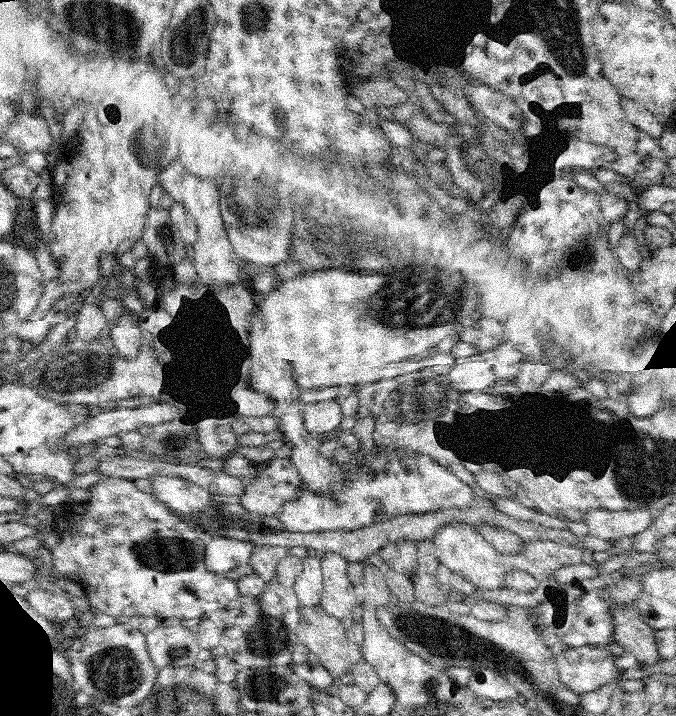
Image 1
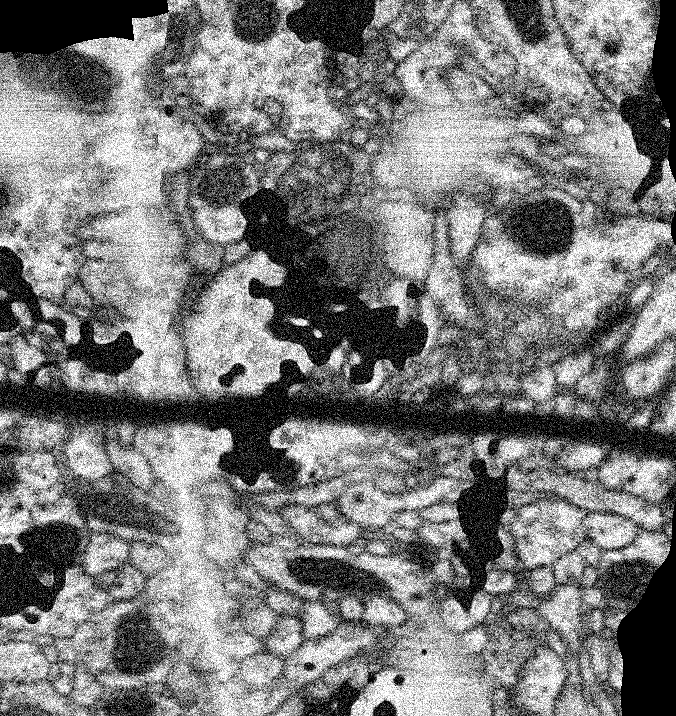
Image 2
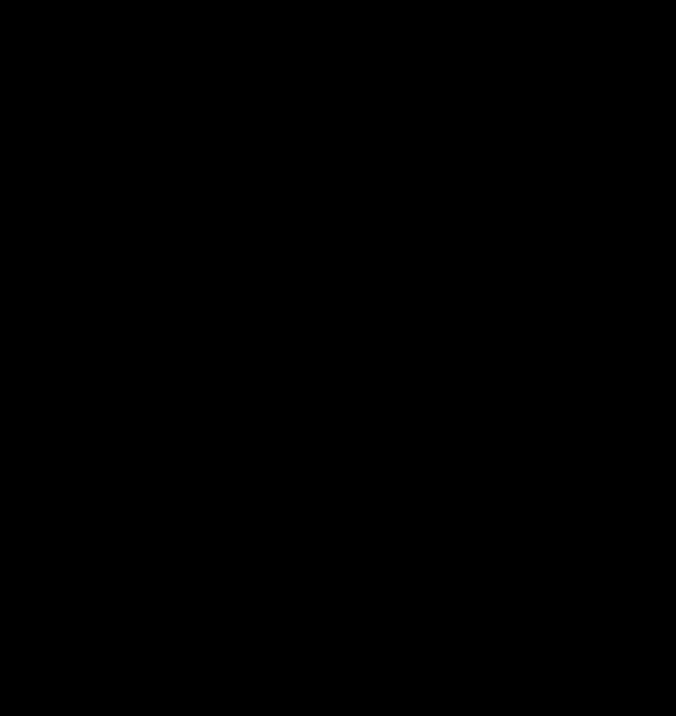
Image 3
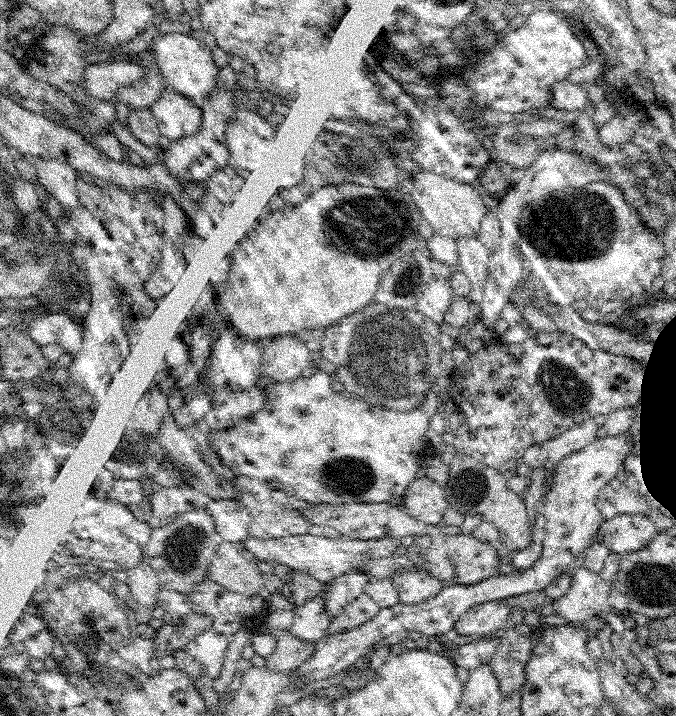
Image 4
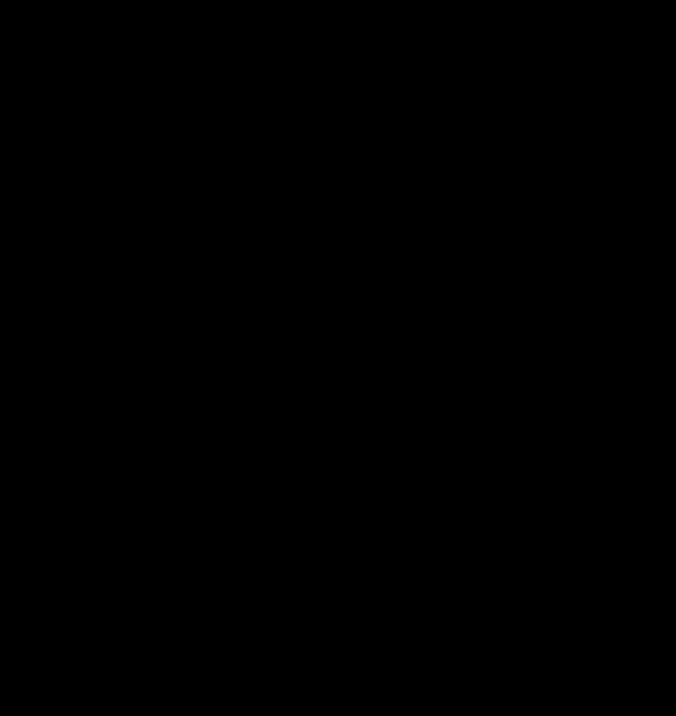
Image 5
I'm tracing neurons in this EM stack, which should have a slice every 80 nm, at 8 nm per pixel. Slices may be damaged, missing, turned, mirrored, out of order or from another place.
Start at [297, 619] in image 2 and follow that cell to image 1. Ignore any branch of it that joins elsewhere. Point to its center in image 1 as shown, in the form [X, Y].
[380, 703]

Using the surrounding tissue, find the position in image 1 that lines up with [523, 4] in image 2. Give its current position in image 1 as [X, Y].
[562, 36]

